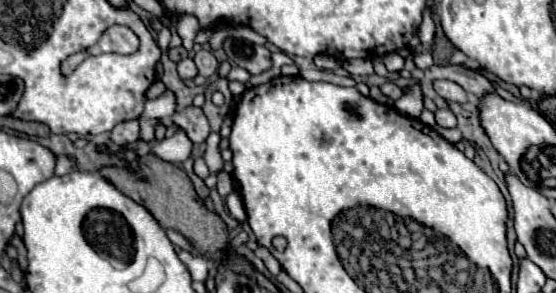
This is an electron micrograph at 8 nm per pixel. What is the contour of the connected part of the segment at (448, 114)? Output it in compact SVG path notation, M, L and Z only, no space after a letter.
M436 109L434 117L440 127L456 127L456 115L450 109Z

